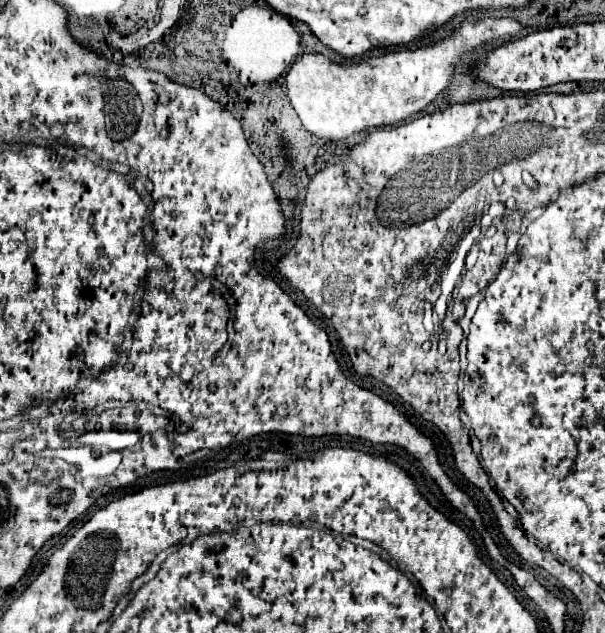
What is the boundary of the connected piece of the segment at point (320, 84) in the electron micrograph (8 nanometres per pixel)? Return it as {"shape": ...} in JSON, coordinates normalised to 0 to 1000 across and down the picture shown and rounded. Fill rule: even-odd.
{"shape":[[[846,28],[767,32],[760,44],[714,73],[668,76],[595,92],[595,98],[562,98],[526,82],[499,85],[473,117],[476,155],[509,209],[542,221],[569,221],[598,205],[658,196],[701,174],[747,130],[747,111],[760,98],[764,82],[787,79],[793,70],[823,63],[823,57],[860,57],[860,51],[860,35]]]}

